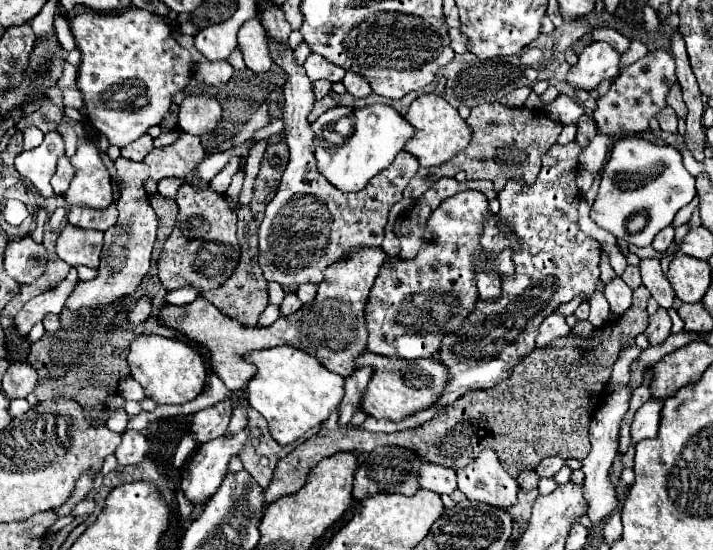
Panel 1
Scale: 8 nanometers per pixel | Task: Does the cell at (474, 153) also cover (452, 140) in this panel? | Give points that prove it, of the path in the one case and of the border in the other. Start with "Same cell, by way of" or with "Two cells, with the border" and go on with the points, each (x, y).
Two cells, with the border (421, 166), (432, 168), (442, 165), (442, 163), (447, 163), (468, 147), (472, 138), (472, 130), (470, 125), (466, 123), (466, 120)

